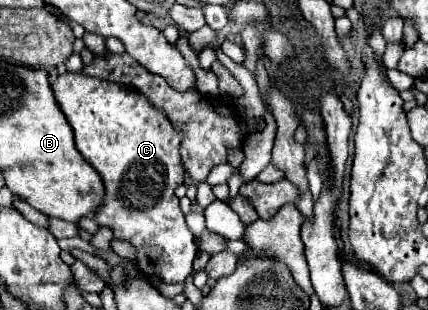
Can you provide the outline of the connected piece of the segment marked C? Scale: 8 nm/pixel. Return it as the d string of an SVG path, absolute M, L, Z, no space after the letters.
M64 72L52 90L74 130L76 148L104 182L106 194L94 220L110 228L114 240L130 242L136 248L136 266L144 276L156 276L166 284L184 282L198 252L196 236L186 226L174 194L184 184L180 156L184 134L174 128L166 112L134 88L96 80L82 72Z

